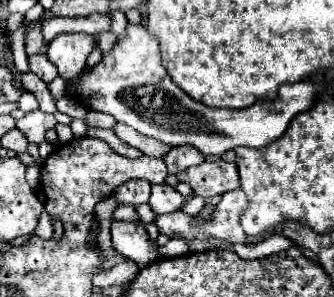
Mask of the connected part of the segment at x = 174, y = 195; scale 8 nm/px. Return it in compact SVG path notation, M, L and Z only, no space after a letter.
M166 183L152 185L152 193L150 193L148 205L152 207L152 211L156 215L178 211L182 207L182 203L184 203L184 197L174 187L170 187Z

